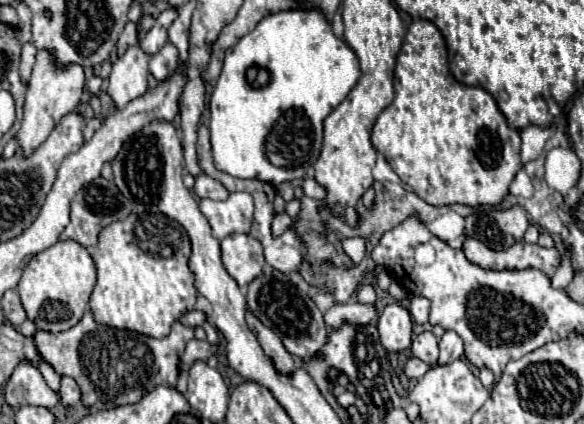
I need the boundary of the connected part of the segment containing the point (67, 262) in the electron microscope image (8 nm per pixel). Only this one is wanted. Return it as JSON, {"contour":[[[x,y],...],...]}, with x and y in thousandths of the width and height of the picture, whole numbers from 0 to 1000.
{"contour":[[[99,566],[92,580],[72,590],[48,618],[31,665],[31,693],[48,755],[55,755],[65,778],[106,783],[123,774],[140,750],[161,670],[164,632],[151,590],[134,571]]]}

